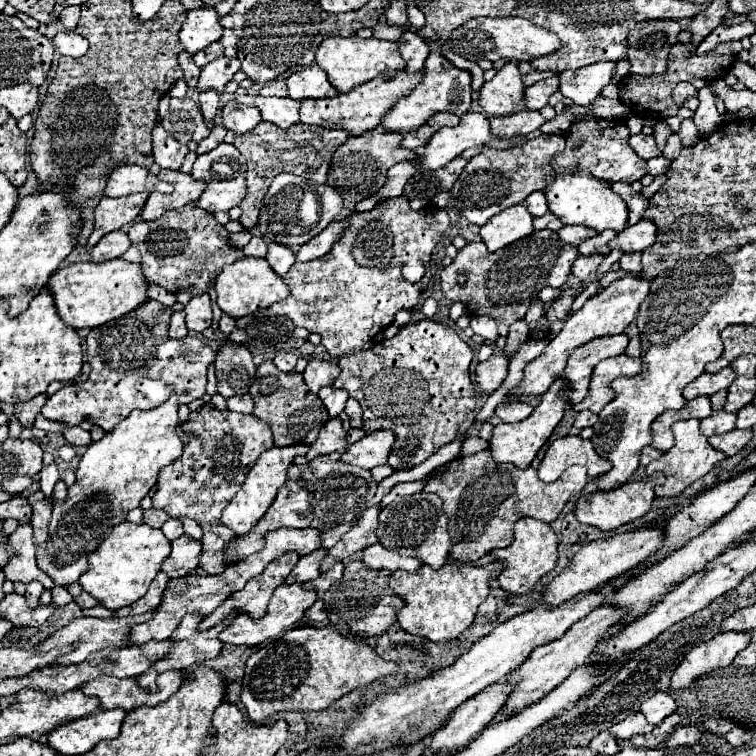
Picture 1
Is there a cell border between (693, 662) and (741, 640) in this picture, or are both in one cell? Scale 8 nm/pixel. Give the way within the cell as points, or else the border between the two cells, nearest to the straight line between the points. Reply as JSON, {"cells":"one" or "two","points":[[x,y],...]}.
{"cells":"one","points":[[716,651]]}

